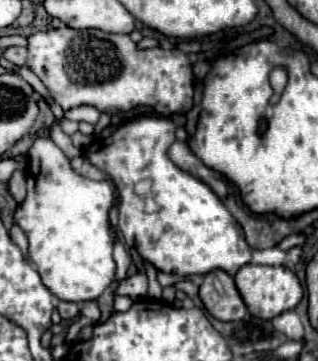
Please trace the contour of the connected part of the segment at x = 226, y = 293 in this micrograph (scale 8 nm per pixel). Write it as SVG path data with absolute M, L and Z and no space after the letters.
M212 271L200 285L200 299L208 313L220 321L240 321L248 315L248 307L242 301L234 279L226 271Z

